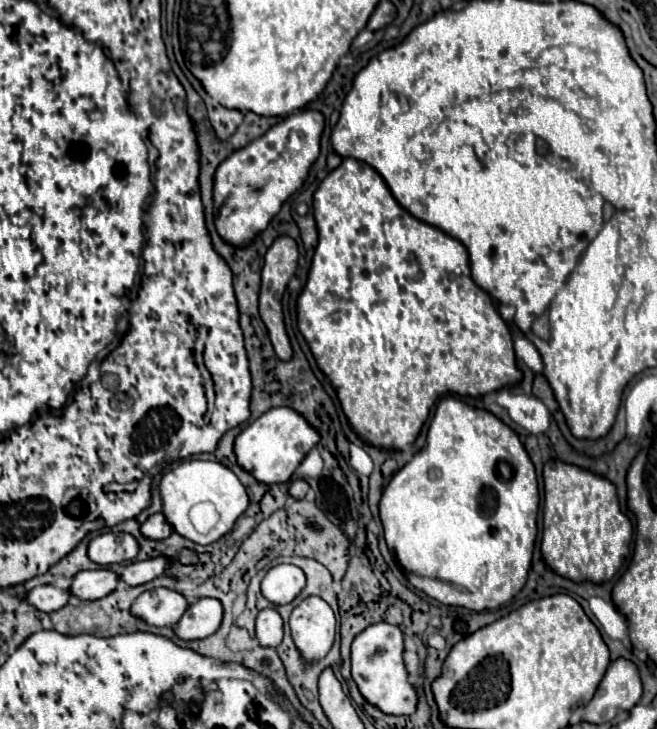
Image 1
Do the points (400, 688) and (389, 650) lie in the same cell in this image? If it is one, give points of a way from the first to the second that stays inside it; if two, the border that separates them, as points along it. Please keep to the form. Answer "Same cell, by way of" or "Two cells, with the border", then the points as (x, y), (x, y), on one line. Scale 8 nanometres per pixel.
Same cell, by way of (391, 671)

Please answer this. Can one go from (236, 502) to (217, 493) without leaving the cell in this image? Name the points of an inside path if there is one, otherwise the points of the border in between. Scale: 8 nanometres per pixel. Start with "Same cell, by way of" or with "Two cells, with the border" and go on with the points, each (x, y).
Same cell, by way of (227, 497)

